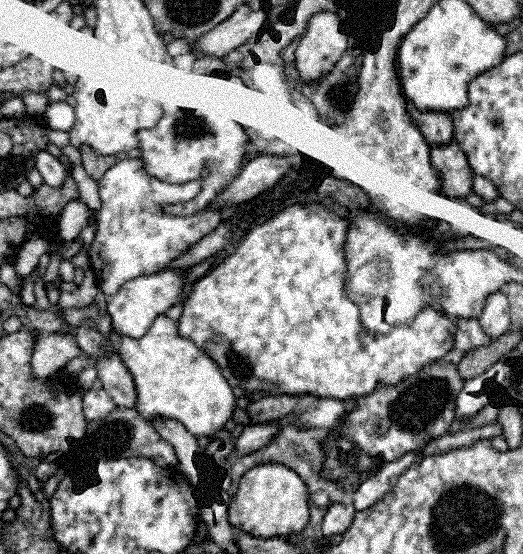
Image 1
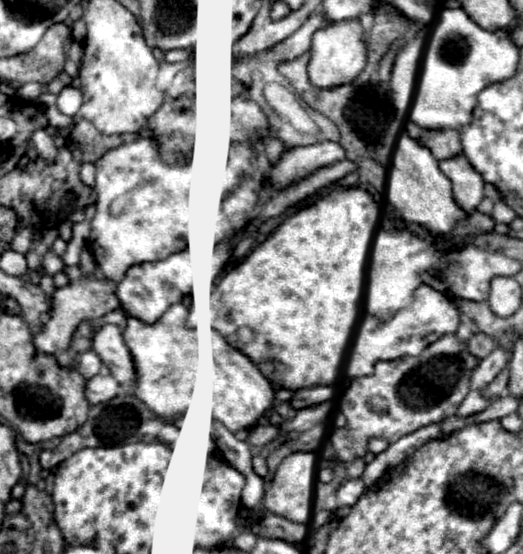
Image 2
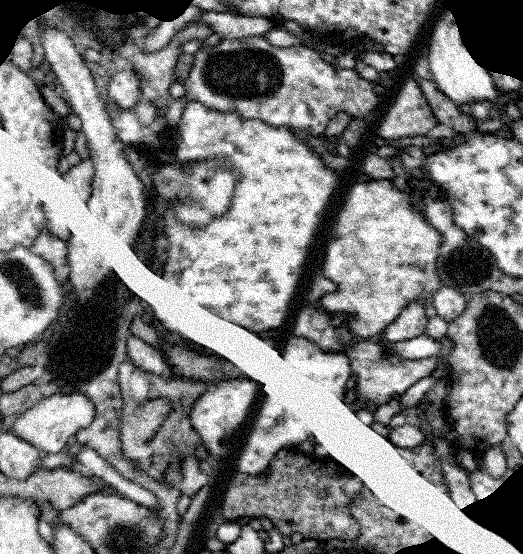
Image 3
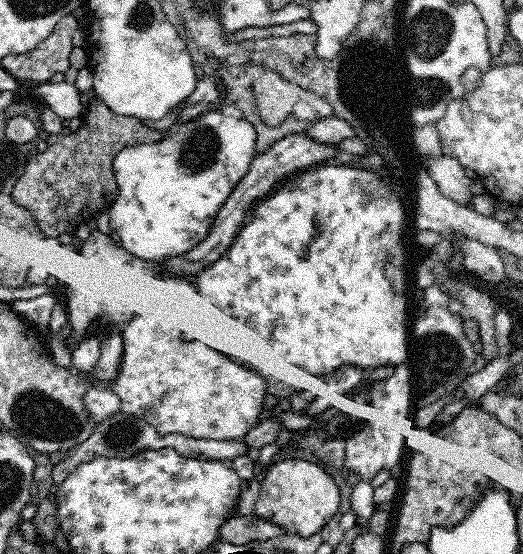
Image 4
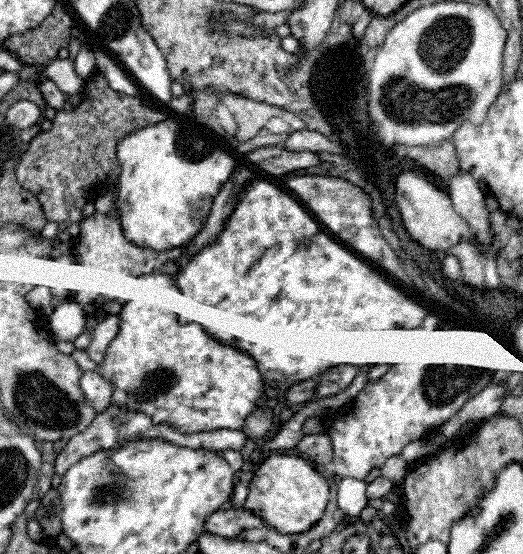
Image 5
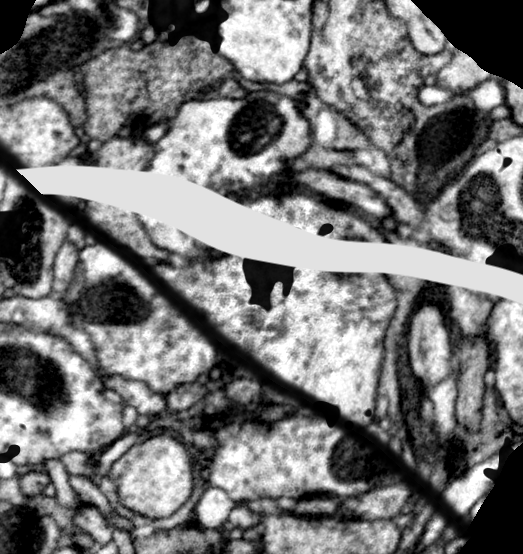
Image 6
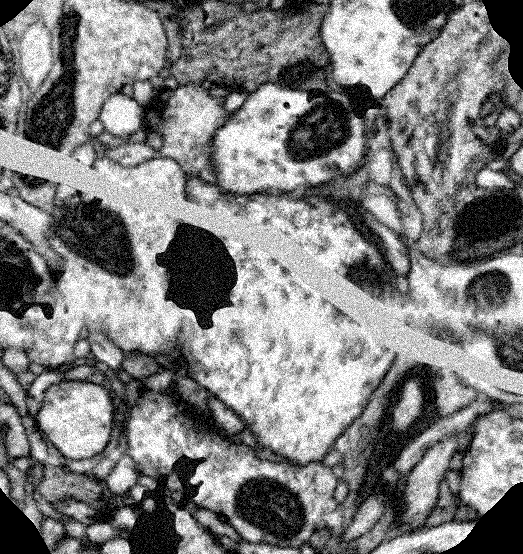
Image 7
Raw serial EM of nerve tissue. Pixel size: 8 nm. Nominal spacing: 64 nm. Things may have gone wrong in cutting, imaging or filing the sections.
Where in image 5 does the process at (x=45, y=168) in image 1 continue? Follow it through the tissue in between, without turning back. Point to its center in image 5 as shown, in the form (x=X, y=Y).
(x=53, y=96)

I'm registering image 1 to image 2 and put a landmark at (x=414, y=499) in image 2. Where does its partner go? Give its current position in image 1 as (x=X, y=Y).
(x=407, y=521)

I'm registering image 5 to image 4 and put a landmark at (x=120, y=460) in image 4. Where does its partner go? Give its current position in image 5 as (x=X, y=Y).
(x=118, y=450)

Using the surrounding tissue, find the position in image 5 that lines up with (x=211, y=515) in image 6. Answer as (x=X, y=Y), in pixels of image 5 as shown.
(x=356, y=503)

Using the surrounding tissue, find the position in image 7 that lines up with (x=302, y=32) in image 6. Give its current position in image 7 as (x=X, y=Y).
(x=401, y=58)

